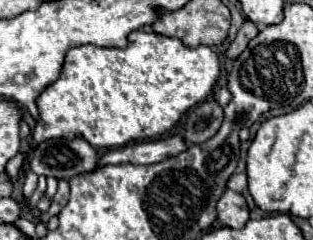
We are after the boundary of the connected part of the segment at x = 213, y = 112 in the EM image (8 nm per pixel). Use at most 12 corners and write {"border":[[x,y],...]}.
{"border":[[217,101],[187,113],[185,139],[205,143],[223,121]]}

